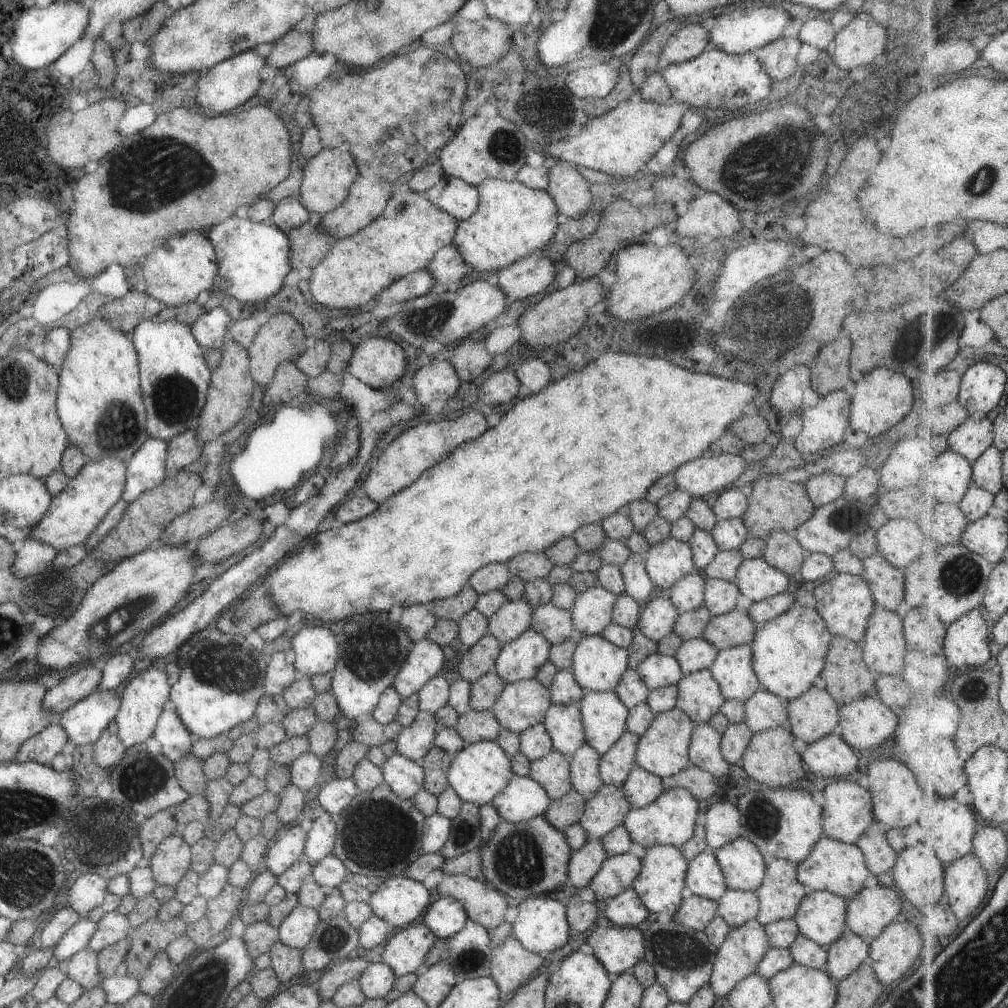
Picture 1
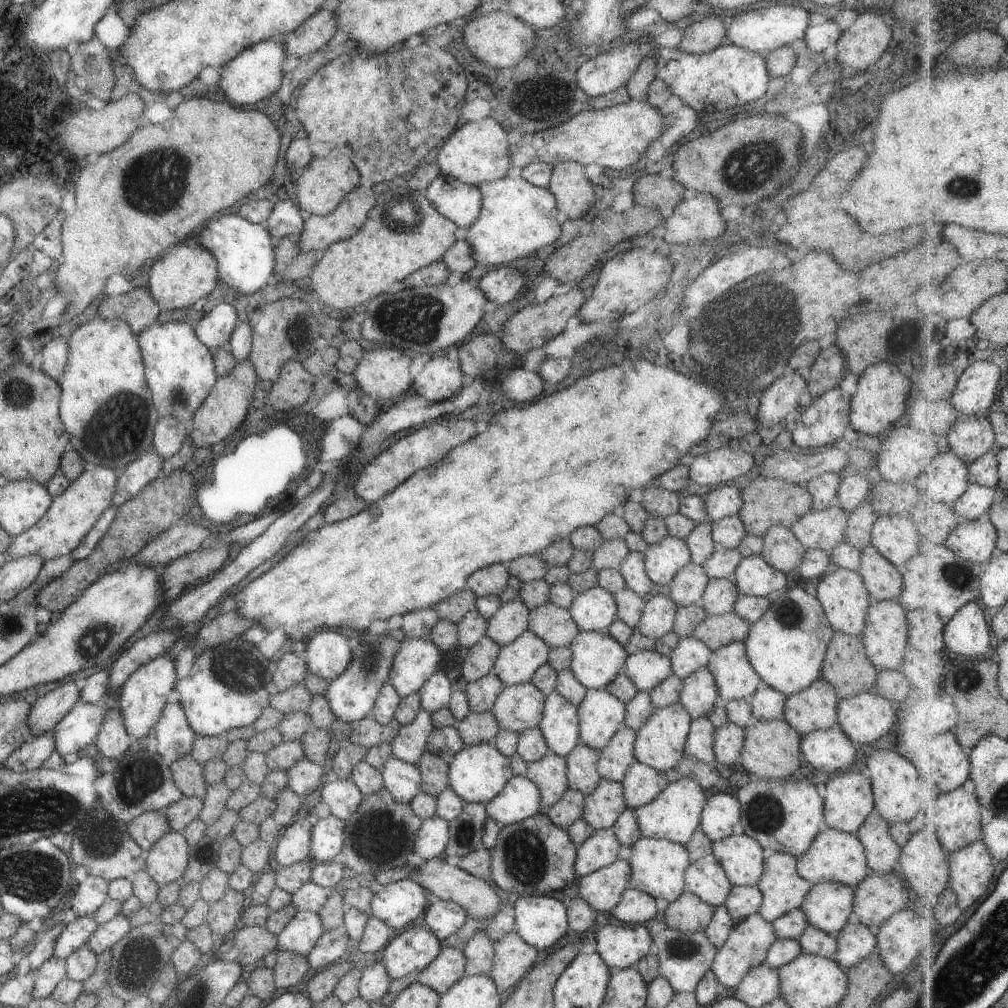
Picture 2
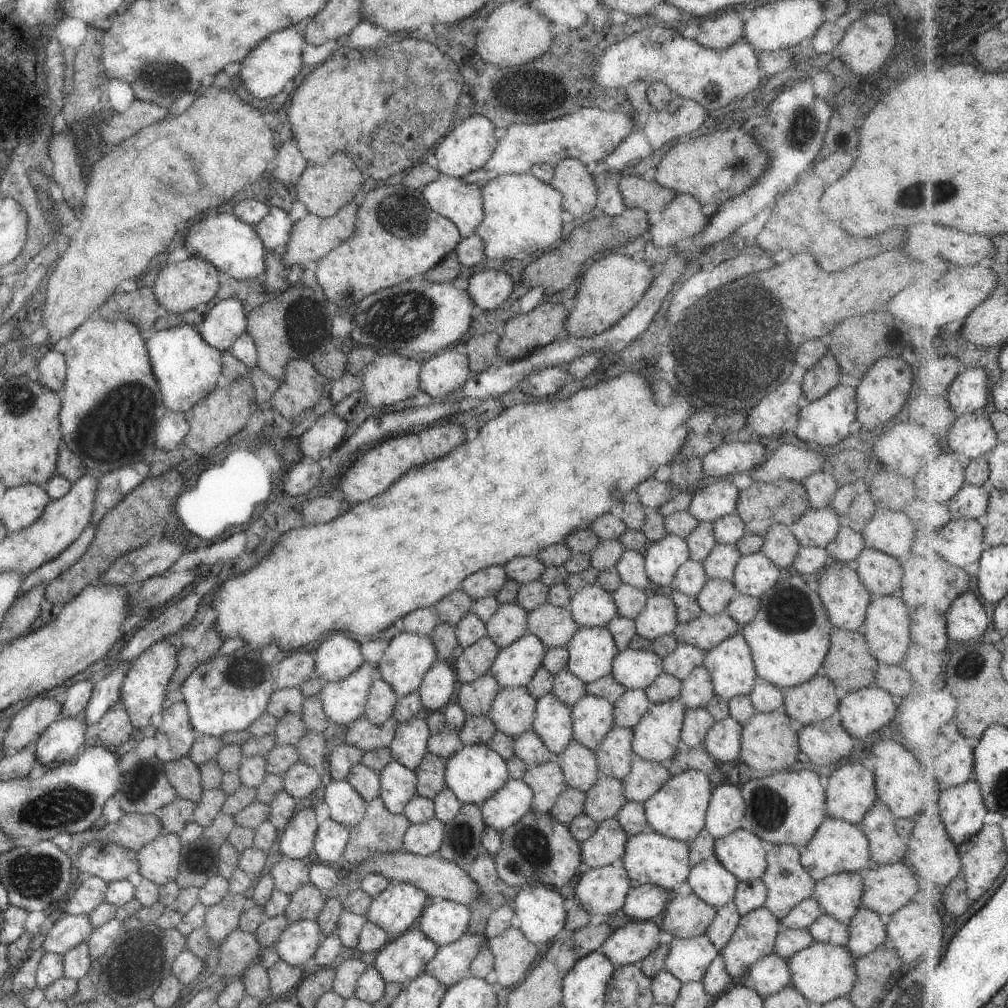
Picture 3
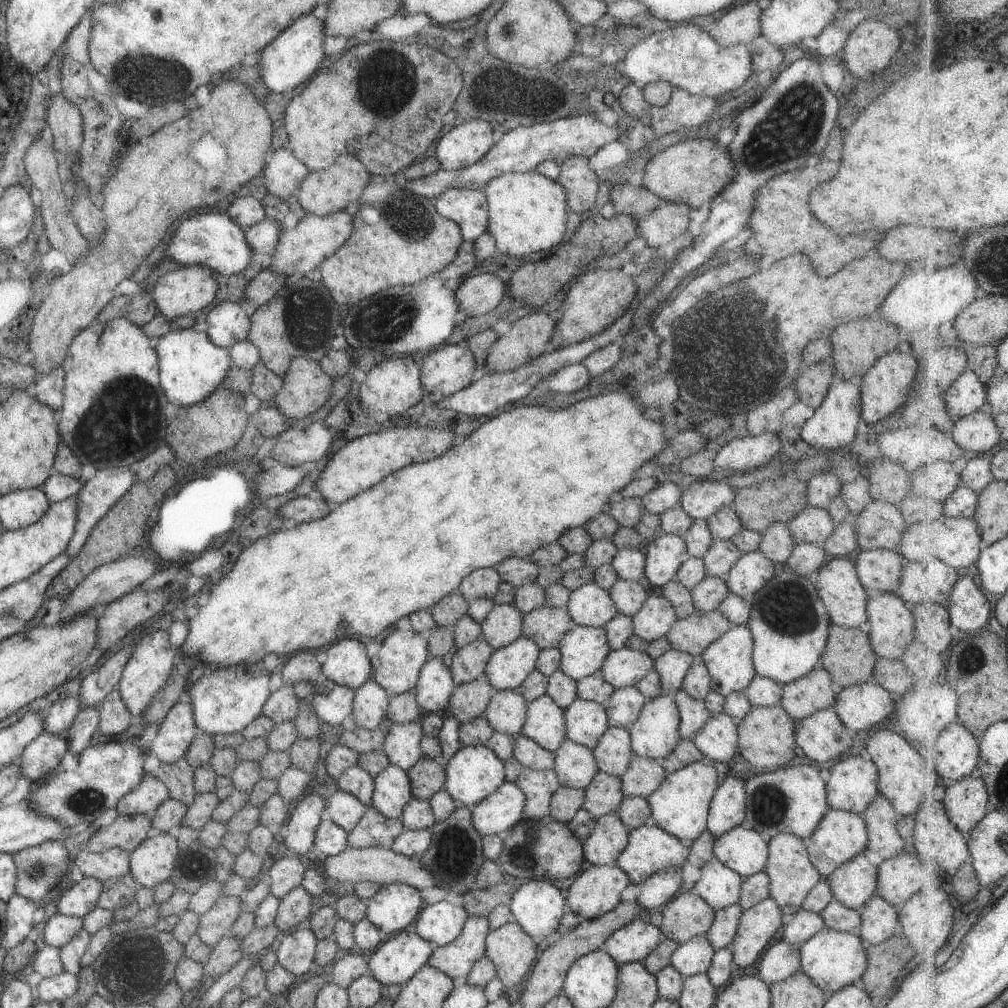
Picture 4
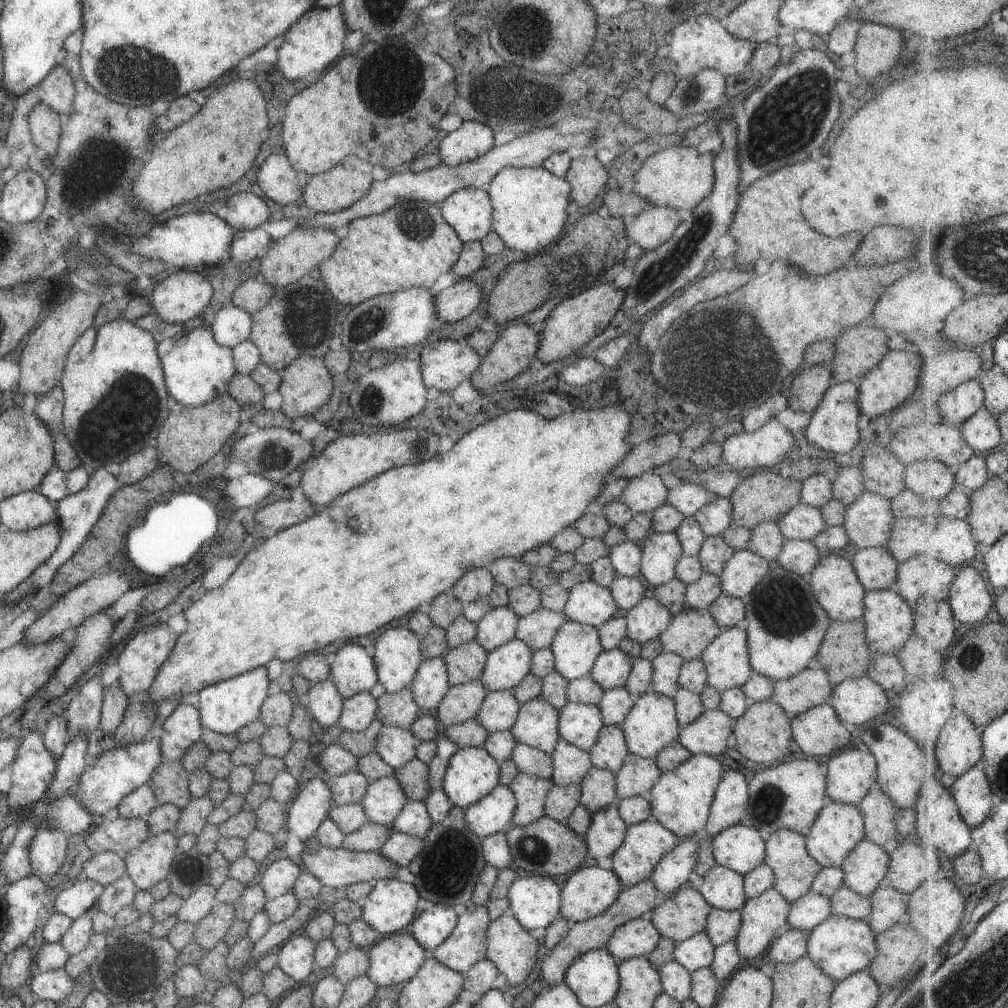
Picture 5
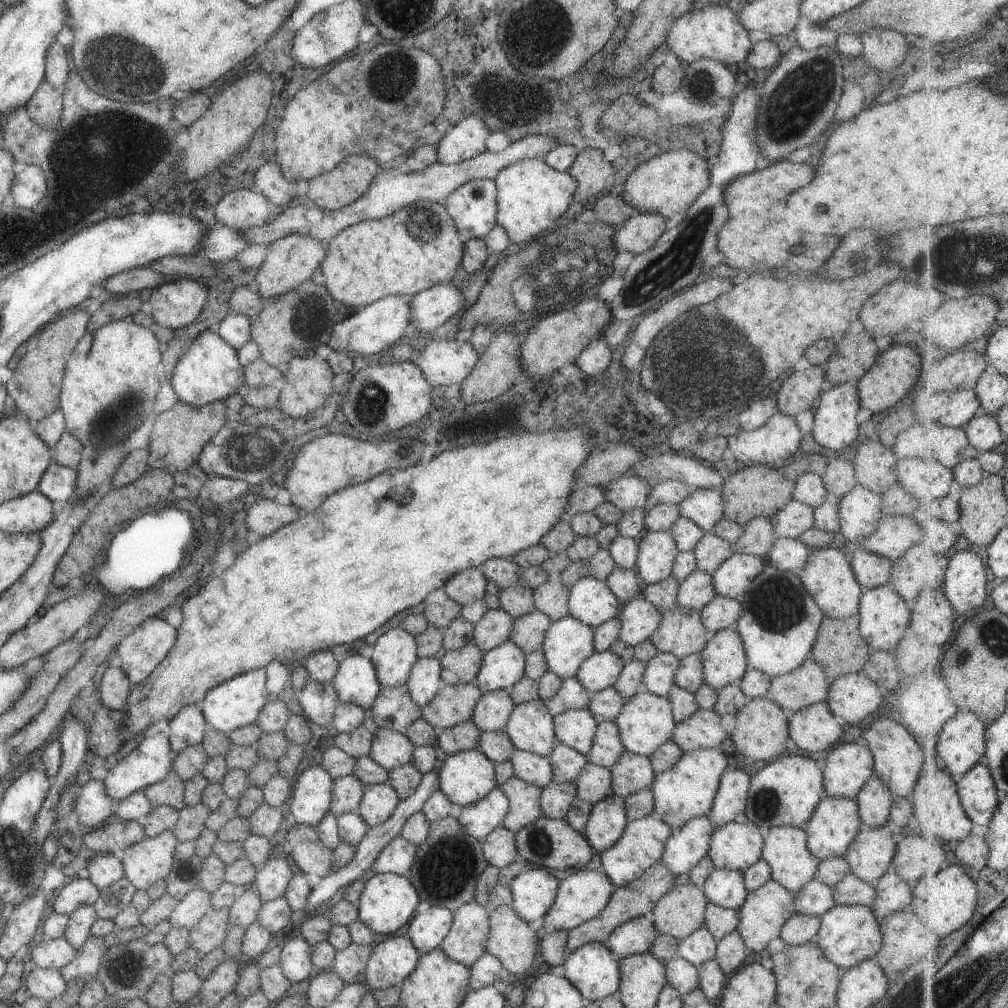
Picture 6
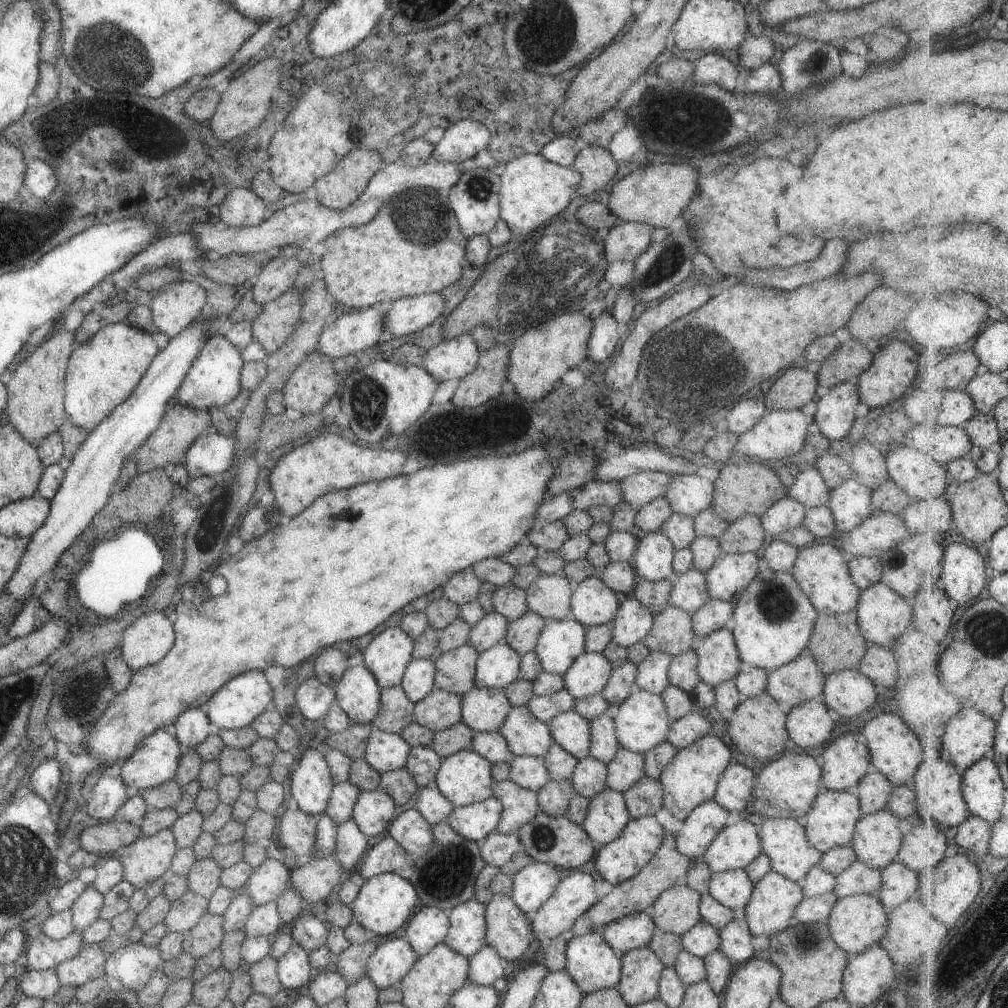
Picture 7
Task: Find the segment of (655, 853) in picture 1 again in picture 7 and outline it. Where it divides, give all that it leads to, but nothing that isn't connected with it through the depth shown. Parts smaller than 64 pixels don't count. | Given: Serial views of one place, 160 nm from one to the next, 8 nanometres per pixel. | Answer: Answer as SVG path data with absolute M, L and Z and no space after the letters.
M654 815L630 819L617 838L597 848L594 853L595 860L593 860L594 870L599 873L600 878L611 885L631 878L649 862L649 859L661 844L664 833L664 829L655 821Z

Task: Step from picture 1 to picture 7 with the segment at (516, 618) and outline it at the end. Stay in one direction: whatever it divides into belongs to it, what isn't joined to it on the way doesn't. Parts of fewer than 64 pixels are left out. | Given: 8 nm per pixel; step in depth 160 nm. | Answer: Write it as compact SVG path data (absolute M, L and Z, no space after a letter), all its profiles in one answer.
M498 612L483 613L483 616L470 625L467 644L475 652L483 652L494 644L501 643L508 620Z

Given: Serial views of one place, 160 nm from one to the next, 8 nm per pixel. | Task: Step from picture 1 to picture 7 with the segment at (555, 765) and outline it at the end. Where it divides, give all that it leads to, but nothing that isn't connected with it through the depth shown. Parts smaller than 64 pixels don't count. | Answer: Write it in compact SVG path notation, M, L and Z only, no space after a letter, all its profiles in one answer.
M508 778L492 781L491 790L492 795L501 803L501 816L495 825L495 833L515 833L539 811L536 792L517 786Z

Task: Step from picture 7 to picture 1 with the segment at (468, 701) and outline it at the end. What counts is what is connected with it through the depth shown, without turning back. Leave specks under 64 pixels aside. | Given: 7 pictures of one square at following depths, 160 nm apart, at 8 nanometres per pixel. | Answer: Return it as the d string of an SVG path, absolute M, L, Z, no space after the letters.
M530 678L505 684L489 709L501 729L519 734L527 727L541 723L541 719L551 703L548 689L541 686L534 678Z

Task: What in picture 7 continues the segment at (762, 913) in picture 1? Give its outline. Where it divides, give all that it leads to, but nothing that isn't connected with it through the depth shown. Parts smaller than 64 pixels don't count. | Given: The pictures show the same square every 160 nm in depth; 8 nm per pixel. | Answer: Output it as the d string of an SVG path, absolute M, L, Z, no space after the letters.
M763 819L758 837L761 853L770 860L770 870L793 882L799 880L822 855L809 846L800 821L793 819Z

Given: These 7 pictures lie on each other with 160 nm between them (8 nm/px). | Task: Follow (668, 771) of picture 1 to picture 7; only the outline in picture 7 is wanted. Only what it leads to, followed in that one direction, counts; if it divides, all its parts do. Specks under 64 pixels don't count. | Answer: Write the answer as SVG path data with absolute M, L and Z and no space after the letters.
M634 688L625 697L625 700L615 707L613 724L619 747L623 747L634 753L644 753L646 750L651 749L652 746L659 744L659 742L665 741L670 720L659 695Z

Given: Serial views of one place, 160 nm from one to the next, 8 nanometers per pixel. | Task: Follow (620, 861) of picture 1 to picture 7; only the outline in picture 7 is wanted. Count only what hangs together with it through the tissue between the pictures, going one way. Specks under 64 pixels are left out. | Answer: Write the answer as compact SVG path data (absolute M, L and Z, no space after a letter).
M582 870L566 876L564 880L558 882L555 890L546 898L543 904L535 911L533 920L530 920L530 929L532 930L533 938L545 943L557 935L563 934L576 920L580 914L586 912L595 902L595 890L593 890L594 879L588 873L583 873Z

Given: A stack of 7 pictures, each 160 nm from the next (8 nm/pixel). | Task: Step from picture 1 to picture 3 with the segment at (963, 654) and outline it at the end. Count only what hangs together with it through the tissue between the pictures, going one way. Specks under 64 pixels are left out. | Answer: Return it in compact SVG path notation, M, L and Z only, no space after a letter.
M970 590L957 597L945 615L953 646L979 642L991 626L985 606L979 596Z

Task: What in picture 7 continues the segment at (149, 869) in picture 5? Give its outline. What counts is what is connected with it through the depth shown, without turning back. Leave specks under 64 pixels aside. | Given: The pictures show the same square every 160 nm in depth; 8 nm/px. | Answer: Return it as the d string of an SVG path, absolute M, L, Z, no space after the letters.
M169 829L140 836L131 844L116 850L122 866L122 878L136 889L144 889L151 881L168 872L176 849L173 833Z

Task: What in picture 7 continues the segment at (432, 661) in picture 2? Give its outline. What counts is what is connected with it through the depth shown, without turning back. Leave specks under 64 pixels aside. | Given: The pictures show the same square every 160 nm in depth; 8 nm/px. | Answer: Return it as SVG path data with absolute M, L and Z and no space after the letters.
M398 626L385 628L363 652L362 664L381 689L400 684L404 668L412 659L413 640Z

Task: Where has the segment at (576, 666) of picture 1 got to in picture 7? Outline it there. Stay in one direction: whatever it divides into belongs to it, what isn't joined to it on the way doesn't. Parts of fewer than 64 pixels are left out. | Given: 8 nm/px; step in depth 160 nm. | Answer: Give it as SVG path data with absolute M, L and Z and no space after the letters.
M548 621L538 634L533 652L537 656L543 671L553 674L562 674L572 665L572 662L584 651L585 629L577 621Z

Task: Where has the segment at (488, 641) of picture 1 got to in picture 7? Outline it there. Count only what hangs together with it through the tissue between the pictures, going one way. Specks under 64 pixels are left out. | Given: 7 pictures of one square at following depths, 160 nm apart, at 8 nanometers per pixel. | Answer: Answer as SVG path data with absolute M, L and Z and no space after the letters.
M467 643L433 657L436 672L434 687L456 694L464 695L473 687L474 664L478 652Z

